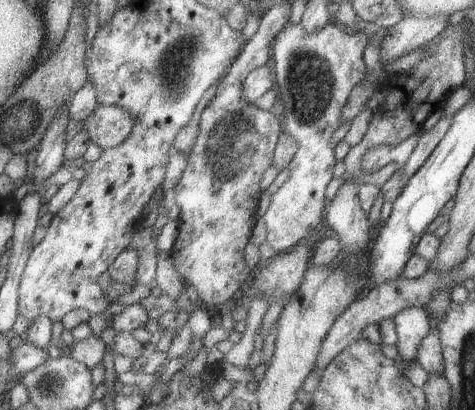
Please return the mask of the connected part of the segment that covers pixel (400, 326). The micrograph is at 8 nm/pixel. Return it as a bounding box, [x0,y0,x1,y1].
[393,307,433,372]

